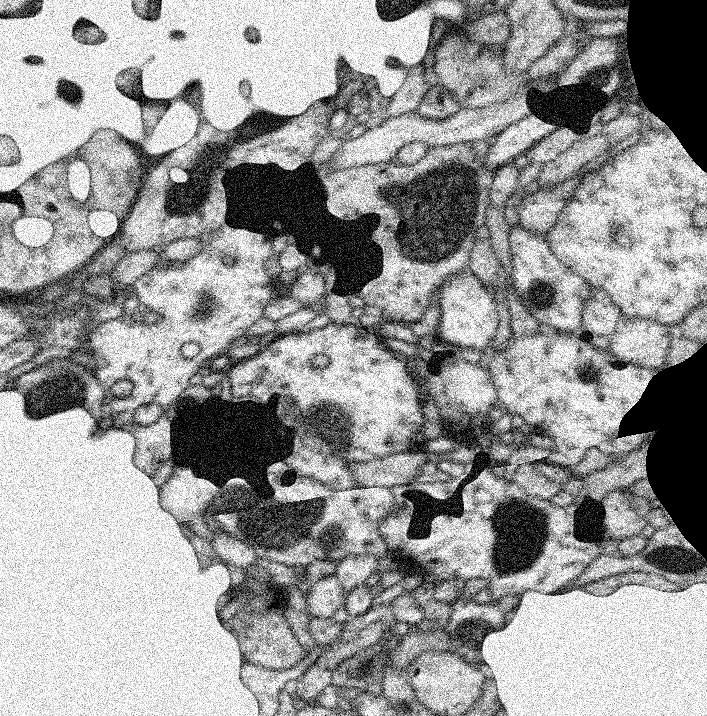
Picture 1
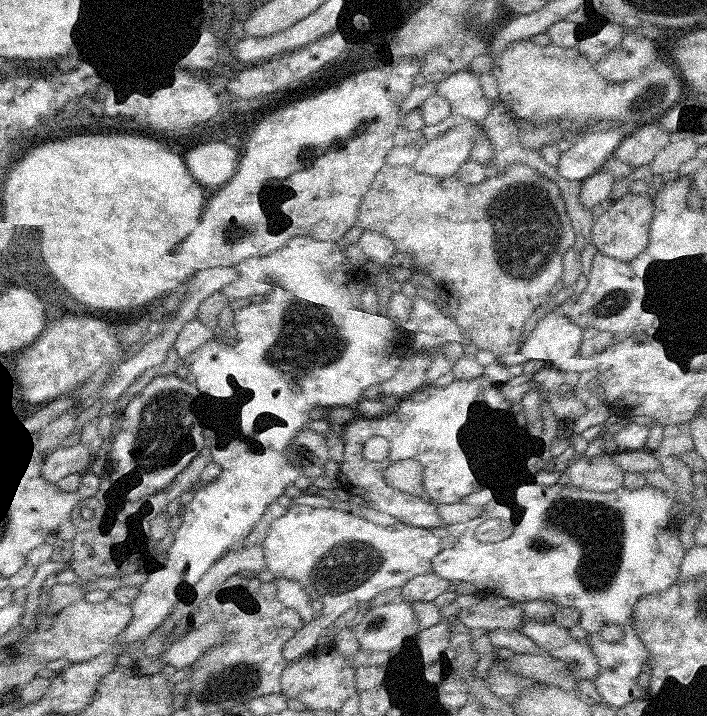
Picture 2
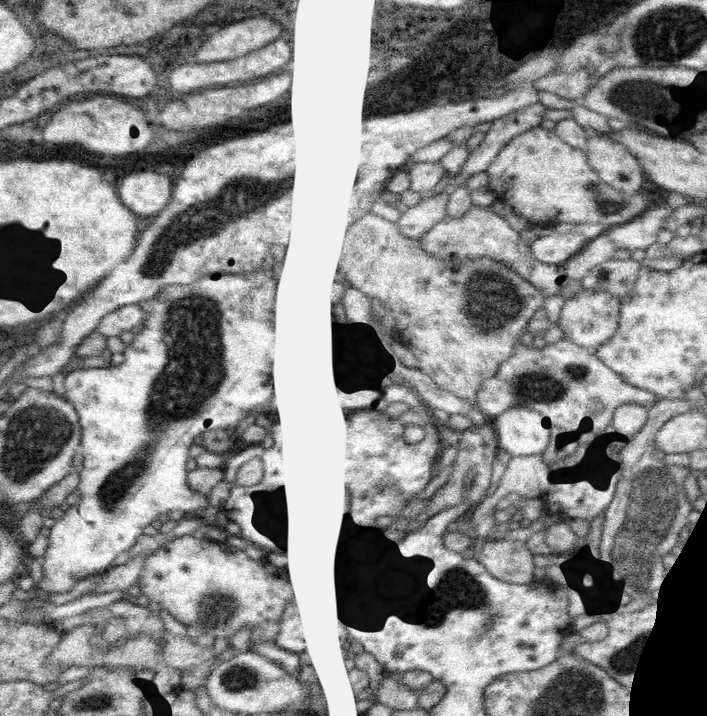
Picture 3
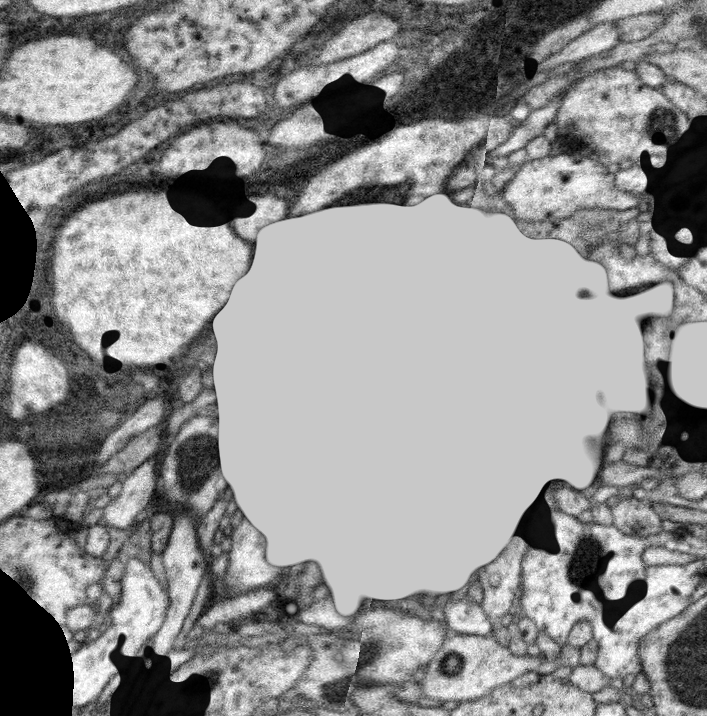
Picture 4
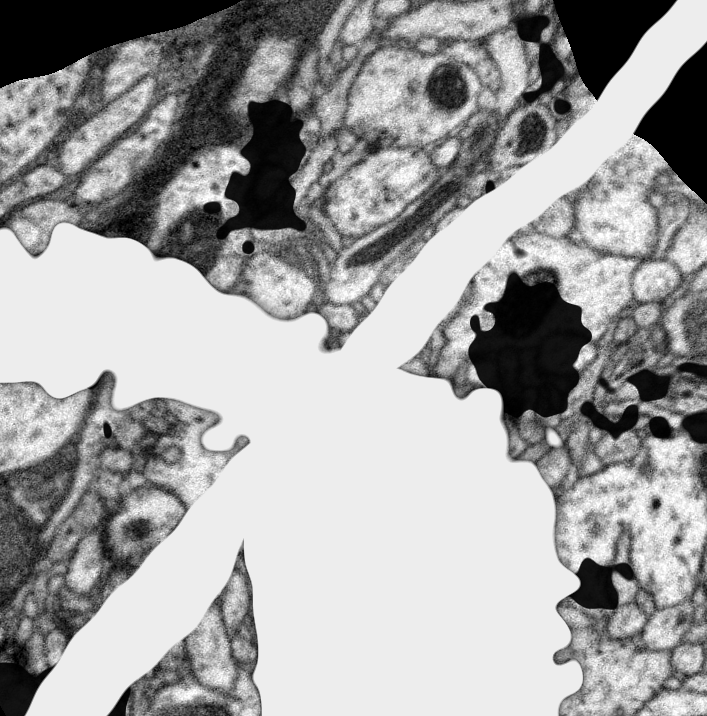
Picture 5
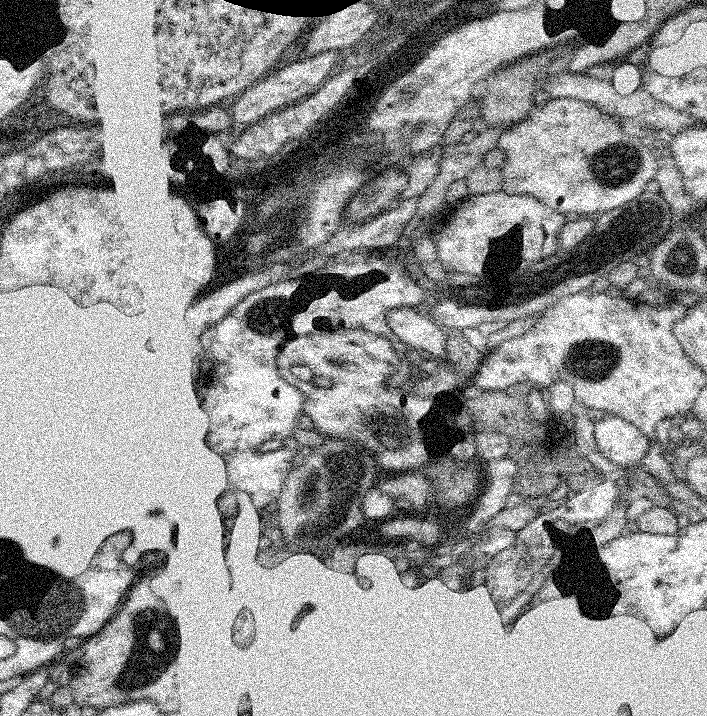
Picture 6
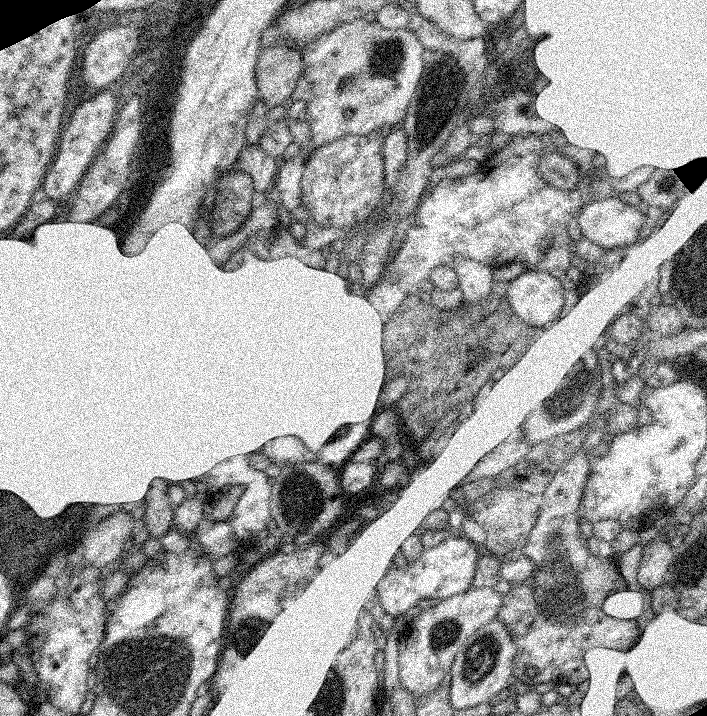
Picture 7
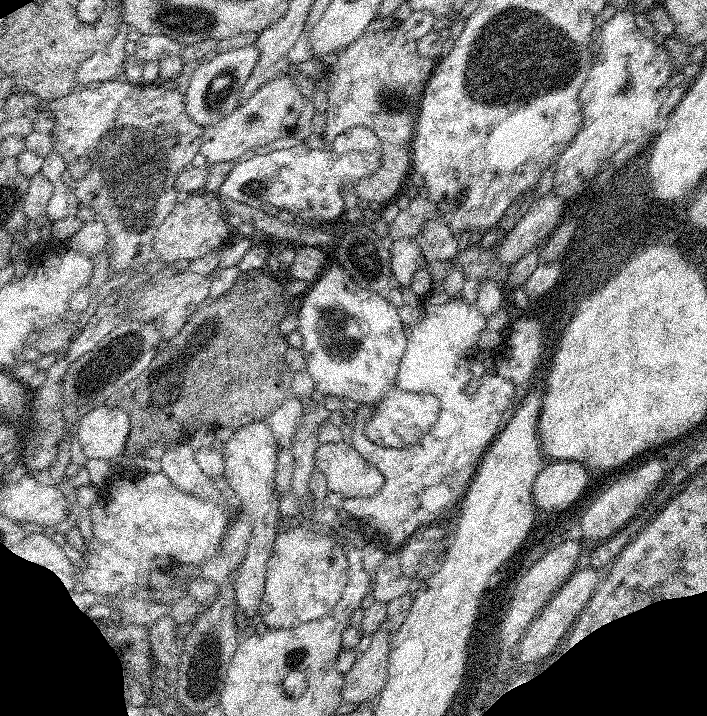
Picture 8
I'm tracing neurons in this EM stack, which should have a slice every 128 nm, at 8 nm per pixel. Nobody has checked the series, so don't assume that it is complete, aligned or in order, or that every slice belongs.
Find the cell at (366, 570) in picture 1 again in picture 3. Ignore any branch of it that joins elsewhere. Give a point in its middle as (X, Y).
(296, 635)

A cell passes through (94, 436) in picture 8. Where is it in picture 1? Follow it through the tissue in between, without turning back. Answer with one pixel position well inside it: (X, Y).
(468, 315)

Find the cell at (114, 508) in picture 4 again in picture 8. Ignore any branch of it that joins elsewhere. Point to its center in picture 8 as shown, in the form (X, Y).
(541, 218)

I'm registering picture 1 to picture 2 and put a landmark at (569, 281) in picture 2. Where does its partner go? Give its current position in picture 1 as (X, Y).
(482, 262)

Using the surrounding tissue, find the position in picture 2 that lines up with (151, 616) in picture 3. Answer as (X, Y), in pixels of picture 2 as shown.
(281, 588)

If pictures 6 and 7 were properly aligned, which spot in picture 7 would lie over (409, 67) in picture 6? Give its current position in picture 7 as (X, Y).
(187, 77)

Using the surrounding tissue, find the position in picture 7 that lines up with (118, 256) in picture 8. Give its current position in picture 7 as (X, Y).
(570, 504)

